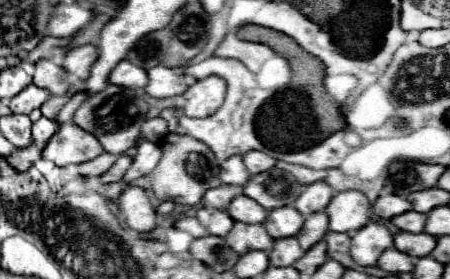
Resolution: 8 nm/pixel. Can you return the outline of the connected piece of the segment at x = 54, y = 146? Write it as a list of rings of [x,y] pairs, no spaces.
[[[72,123],[62,125],[56,131],[56,135],[48,141],[46,149],[42,151],[42,157],[54,161],[58,167],[64,167],[70,163],[84,163],[102,153],[104,149],[100,147],[100,141],[92,133]]]

